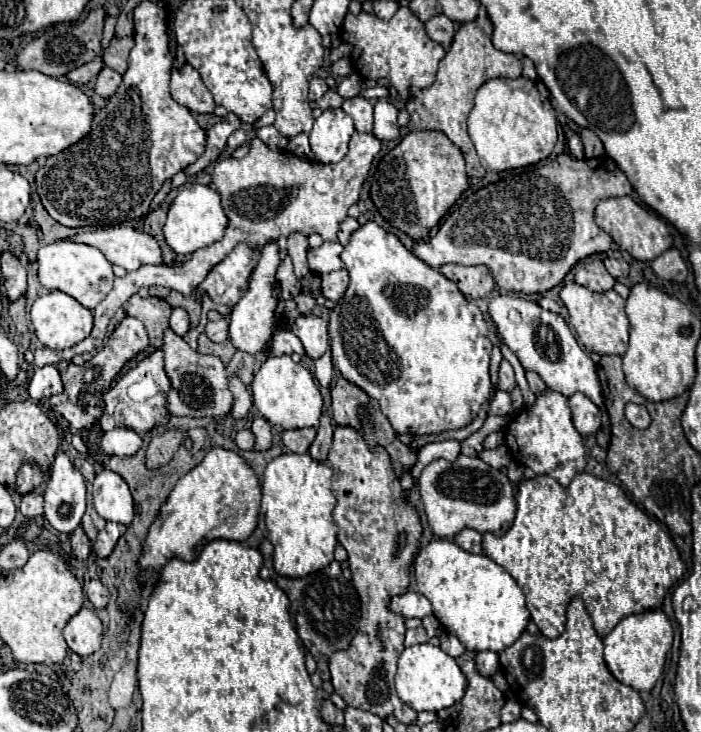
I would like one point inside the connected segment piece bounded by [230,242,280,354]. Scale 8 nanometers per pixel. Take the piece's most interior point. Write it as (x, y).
(252, 321)

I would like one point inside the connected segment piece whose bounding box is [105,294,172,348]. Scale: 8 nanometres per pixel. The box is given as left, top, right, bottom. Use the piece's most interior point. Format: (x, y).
(154, 312)

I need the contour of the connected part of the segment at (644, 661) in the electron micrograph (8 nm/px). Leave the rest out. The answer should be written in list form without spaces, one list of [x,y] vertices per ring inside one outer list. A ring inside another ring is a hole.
[[[662,610],[632,614],[620,620],[616,628],[604,638],[604,662],[618,682],[638,692],[642,690],[650,692],[664,672],[664,662],[670,646],[672,646],[672,626]]]

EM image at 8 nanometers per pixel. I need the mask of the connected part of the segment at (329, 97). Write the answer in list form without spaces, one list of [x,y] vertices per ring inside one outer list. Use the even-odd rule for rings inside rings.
[[[328,90],[324,98],[316,100],[316,104],[322,108],[322,110],[328,110],[328,108],[340,108],[344,102],[344,98],[336,92],[336,90]]]

